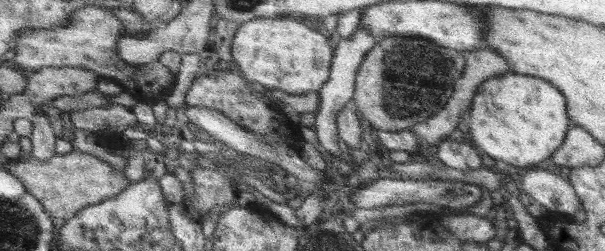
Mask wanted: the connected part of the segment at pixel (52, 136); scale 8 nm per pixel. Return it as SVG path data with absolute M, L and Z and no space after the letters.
M39 107L39 112L32 122L32 135L30 137L33 147L31 156L42 161L48 161L58 156L58 135L54 133L54 127L50 123L50 115L44 107Z

